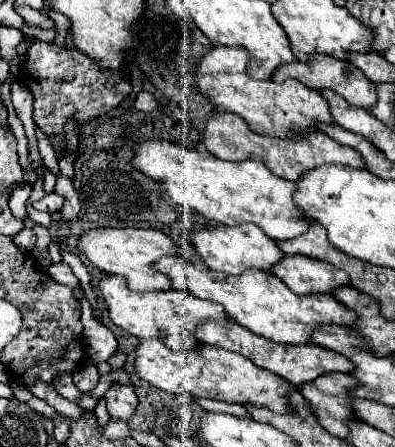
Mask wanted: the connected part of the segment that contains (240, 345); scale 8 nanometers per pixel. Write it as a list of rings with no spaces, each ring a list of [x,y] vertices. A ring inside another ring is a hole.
[[[232,319],[226,325],[222,325],[218,321],[202,321],[200,327],[196,329],[196,337],[202,339],[202,343],[206,341],[206,345],[214,345],[214,347],[220,347],[226,351],[240,353],[240,355],[248,357],[256,367],[268,369],[268,371],[284,377],[286,381],[290,381],[296,387],[304,385],[306,381],[312,381],[314,377],[320,377],[322,373],[332,373],[332,371],[352,373],[354,371],[354,363],[350,359],[346,359],[330,349],[318,347],[312,343],[308,343],[308,345],[278,345],[278,343],[266,341],[264,337],[250,333],[246,327],[234,323]]]

